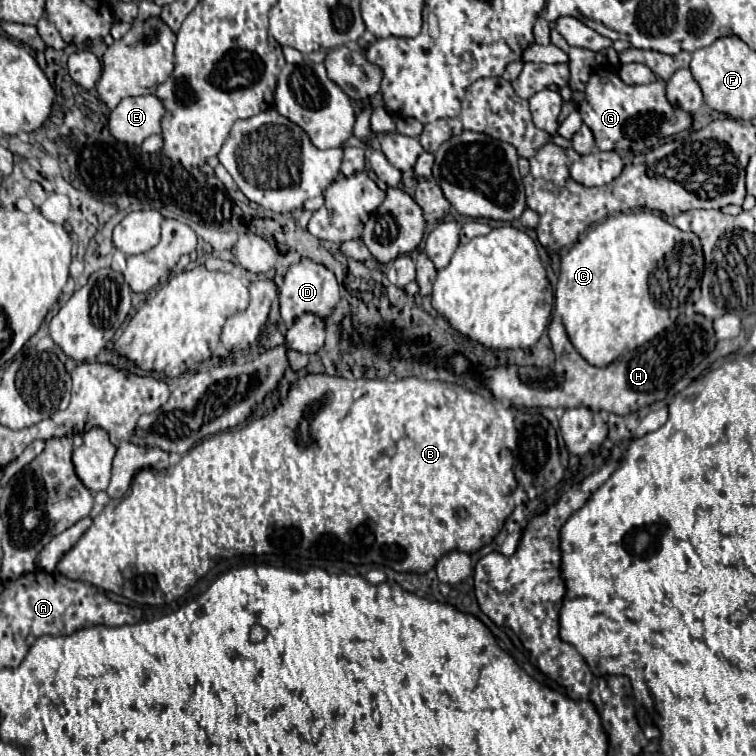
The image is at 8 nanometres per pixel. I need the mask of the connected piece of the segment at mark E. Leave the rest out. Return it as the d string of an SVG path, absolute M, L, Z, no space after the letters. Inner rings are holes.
M155 95L125 97L109 115L111 135L127 145L141 145L149 135L159 133L163 105Z

